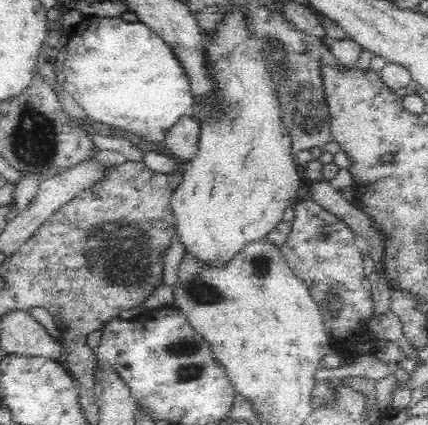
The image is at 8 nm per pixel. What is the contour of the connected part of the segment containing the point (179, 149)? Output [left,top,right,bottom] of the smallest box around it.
[166,114,200,160]

